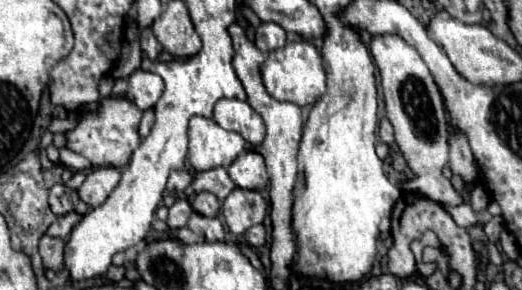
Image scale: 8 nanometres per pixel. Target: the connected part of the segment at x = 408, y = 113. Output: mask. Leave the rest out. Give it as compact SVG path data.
M397 34L373 36L369 52L381 76L381 86L385 94L385 112L395 128L395 142L403 152L411 170L417 174L417 178L407 182L403 188L419 192L421 196L427 196L443 206L463 204L463 196L451 186L449 178L441 174L443 164L447 164L449 158L449 126L445 120L441 92L427 64L419 56L419 52Z

